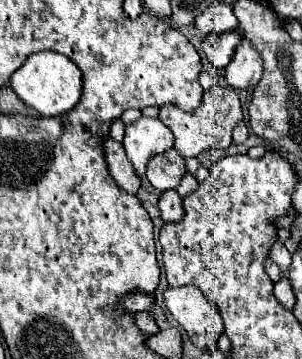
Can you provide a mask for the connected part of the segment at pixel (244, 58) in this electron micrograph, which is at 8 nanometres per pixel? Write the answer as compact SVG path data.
M242 32L240 36L242 40L234 50L230 64L226 66L226 82L236 90L254 90L262 78L264 60Z

